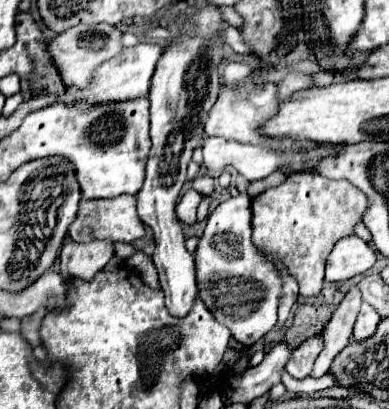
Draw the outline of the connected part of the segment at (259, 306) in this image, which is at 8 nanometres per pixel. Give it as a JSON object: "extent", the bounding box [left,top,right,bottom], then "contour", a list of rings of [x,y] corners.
{"extent":[194,193,282,347],"contour":[[[246,193],[232,195],[210,213],[204,235],[194,251],[200,299],[214,319],[228,327],[232,337],[244,347],[254,345],[276,325],[276,309],[282,289],[278,271],[250,241],[250,219],[250,197]]]}

